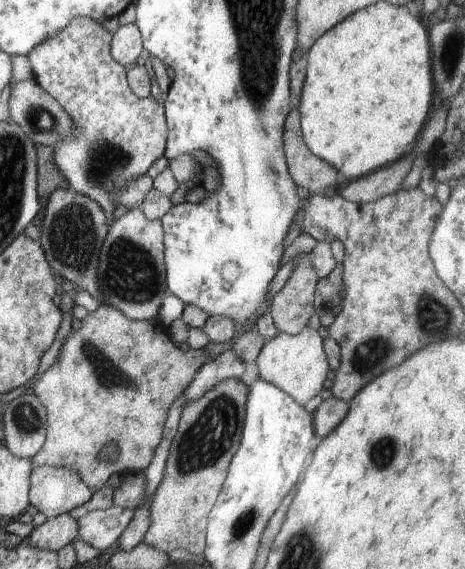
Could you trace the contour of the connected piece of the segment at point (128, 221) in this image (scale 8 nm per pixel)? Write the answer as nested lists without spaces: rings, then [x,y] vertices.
[[[134,207],[118,219],[111,219],[102,244],[97,276],[106,305],[122,311],[129,319],[158,318],[162,300],[169,293],[165,264],[165,231],[160,220],[146,219],[140,207]]]

